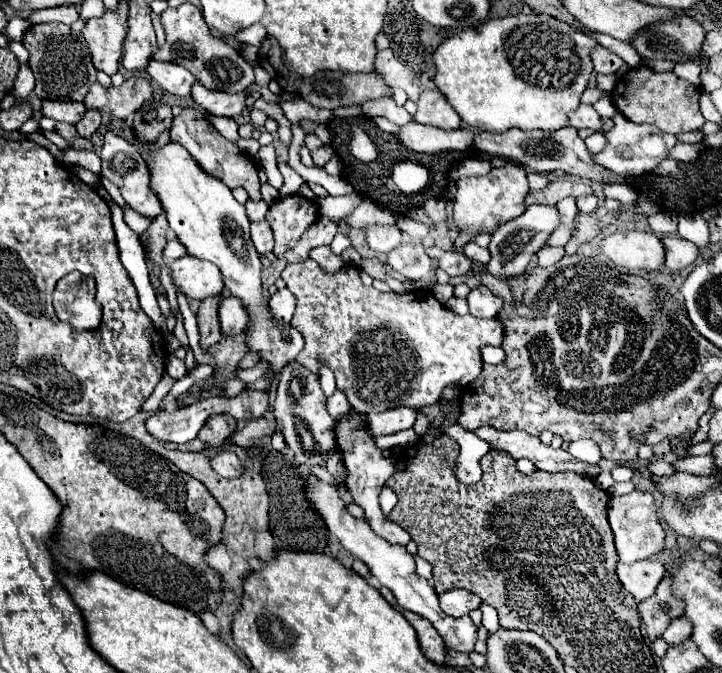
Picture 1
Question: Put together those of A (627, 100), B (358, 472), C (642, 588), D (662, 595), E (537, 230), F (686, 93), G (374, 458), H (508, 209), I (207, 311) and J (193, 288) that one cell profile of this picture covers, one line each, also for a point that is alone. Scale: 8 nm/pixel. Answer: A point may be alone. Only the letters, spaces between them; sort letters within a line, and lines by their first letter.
A F
B G
C
D
E
H
I
J

